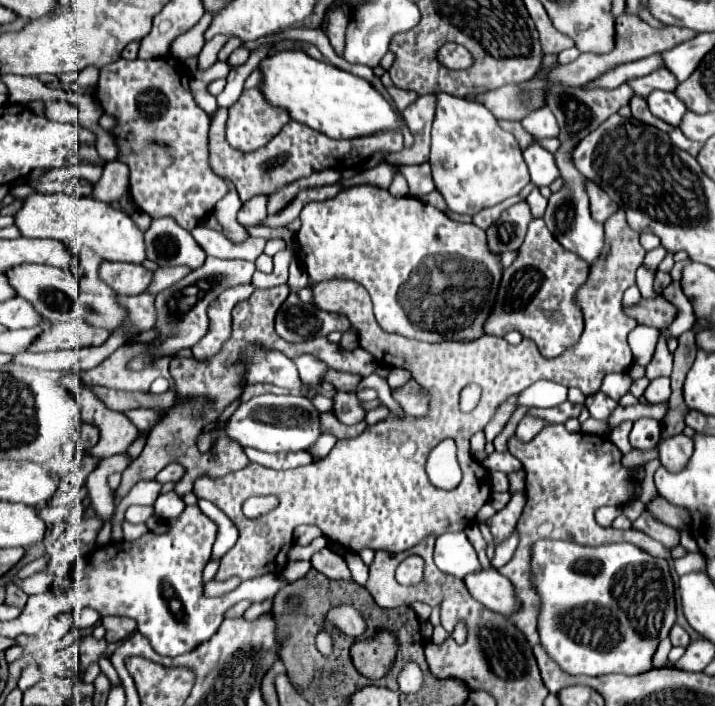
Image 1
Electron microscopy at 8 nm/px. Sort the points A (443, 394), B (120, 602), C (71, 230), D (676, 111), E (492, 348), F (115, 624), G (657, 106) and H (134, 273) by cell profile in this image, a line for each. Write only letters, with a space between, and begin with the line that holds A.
A E
B
C
D G
F
H

